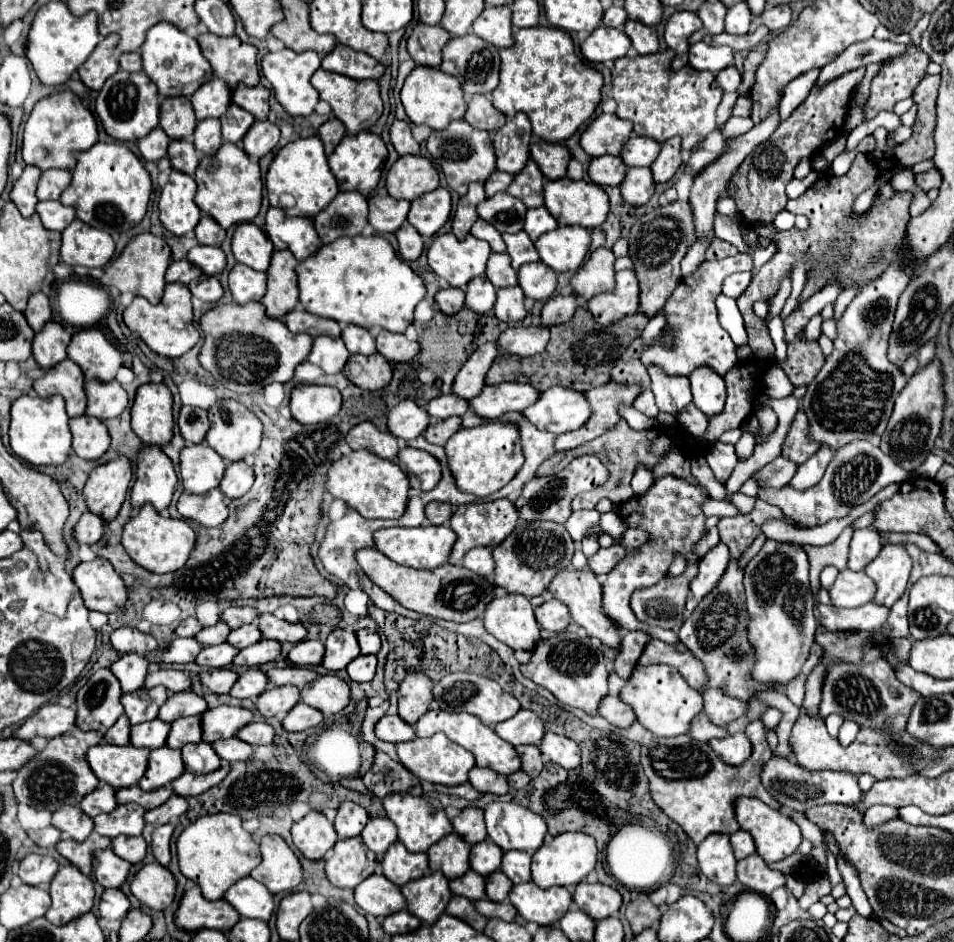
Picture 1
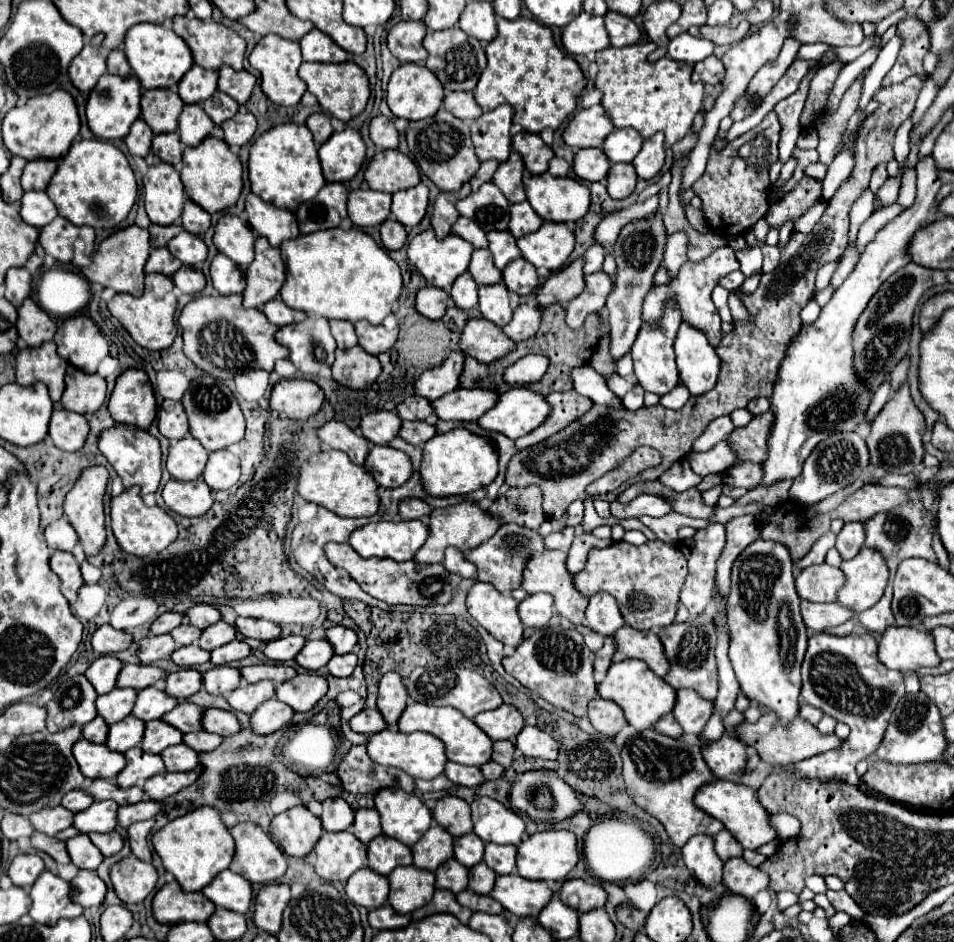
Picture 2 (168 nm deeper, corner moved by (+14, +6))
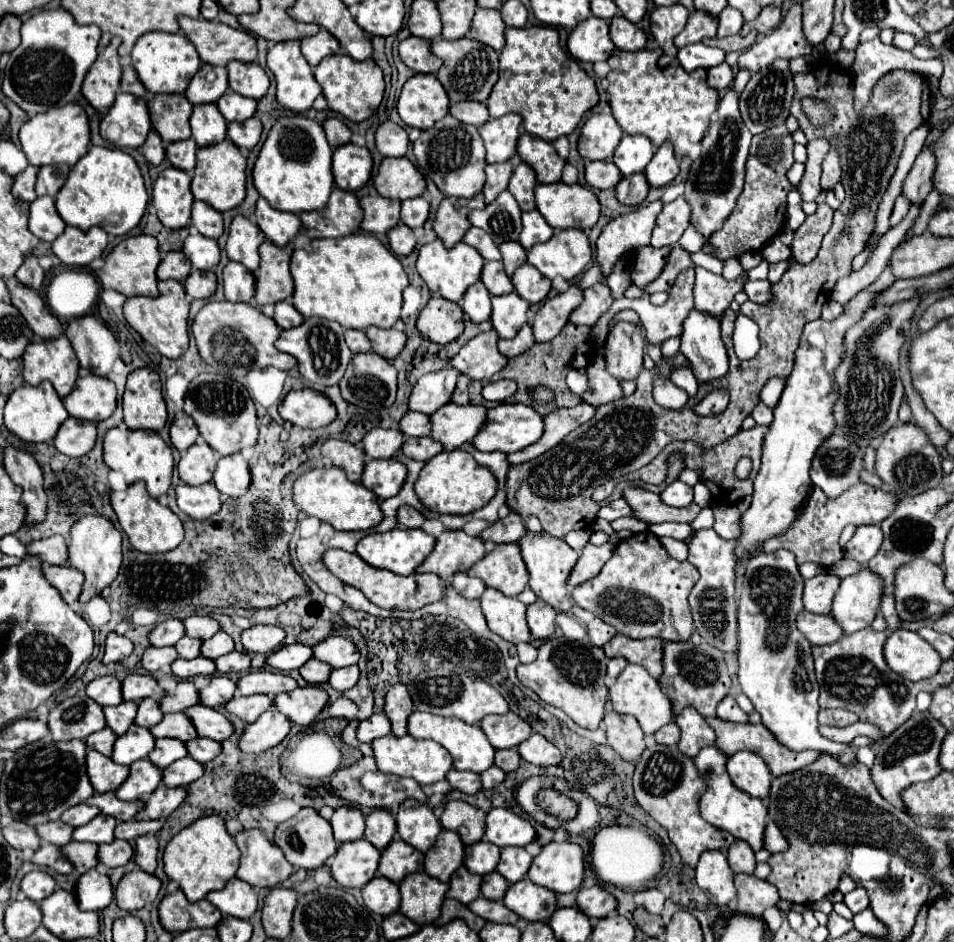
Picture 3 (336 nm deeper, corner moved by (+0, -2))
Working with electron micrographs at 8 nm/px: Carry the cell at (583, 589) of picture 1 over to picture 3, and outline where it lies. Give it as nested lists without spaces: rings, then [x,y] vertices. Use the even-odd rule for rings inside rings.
[[[527,535],[523,537],[523,541],[519,541],[521,545],[521,555],[523,555],[523,561],[527,565],[527,571],[529,571],[529,587],[533,589],[533,593],[547,601],[549,605],[553,605],[557,611],[565,611],[565,613],[573,613],[573,597],[569,593],[569,587],[567,587],[567,577],[571,575],[577,559],[579,559],[579,553],[573,551],[563,539],[555,539],[551,535]]]

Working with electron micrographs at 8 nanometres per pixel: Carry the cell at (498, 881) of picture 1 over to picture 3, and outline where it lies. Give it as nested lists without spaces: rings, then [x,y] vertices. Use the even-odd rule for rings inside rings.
[[[493,871],[493,873],[487,873],[487,875],[483,877],[481,895],[483,895],[485,899],[491,899],[491,901],[501,901],[503,895],[505,895],[505,891],[507,891],[507,887],[509,887],[507,879],[503,879],[497,871]]]

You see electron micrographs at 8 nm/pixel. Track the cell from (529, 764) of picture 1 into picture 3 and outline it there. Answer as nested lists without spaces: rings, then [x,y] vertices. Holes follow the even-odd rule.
[[[501,749],[495,753],[495,765],[505,773],[515,771],[519,767],[519,761],[521,761],[521,755],[517,749]]]

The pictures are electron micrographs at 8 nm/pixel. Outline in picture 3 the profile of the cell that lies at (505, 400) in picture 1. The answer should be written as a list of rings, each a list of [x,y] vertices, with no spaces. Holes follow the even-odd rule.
[[[447,403],[431,415],[431,437],[443,443],[445,449],[457,449],[461,443],[471,441],[479,433],[487,419],[487,407],[483,405],[457,405]]]

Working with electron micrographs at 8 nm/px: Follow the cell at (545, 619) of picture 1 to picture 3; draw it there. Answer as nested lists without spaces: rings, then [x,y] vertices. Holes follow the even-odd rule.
[[[541,599],[529,605],[527,623],[529,623],[533,639],[551,637],[555,633],[555,617],[557,617],[557,611],[549,603],[543,603]]]

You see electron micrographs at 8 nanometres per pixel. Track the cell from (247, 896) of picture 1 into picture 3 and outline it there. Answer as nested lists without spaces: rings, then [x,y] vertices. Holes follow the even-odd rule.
[[[233,877],[225,885],[225,889],[211,891],[207,895],[207,901],[219,907],[221,913],[227,913],[239,919],[251,919],[251,915],[257,911],[257,893],[249,883],[237,877]]]

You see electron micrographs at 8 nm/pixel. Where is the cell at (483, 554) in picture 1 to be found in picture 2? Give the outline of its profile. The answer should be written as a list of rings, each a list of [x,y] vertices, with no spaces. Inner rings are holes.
[[[449,547],[447,553],[445,553],[445,559],[443,559],[443,567],[453,573],[453,575],[459,575],[463,579],[475,579],[477,577],[477,567],[469,561],[465,561],[465,555],[455,549],[455,547]]]

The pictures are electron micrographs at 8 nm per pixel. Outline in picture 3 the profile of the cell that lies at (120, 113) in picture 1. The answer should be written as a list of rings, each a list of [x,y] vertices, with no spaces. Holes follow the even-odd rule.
[[[119,93],[113,107],[101,119],[101,137],[115,147],[141,147],[151,131],[147,99]]]

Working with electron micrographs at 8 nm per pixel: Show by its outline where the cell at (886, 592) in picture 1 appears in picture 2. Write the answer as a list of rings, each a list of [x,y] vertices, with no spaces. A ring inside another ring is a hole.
[[[863,547],[853,559],[843,561],[839,569],[845,575],[845,587],[837,593],[839,605],[857,615],[881,599],[889,579],[889,569],[881,553]]]

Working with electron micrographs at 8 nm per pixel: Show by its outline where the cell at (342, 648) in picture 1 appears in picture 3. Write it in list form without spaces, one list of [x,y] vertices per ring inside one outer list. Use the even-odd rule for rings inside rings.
[[[311,659],[307,661],[303,667],[301,667],[301,677],[311,683],[311,685],[321,685],[321,683],[327,683],[329,675],[333,673],[333,667],[329,663],[321,663],[319,659]]]

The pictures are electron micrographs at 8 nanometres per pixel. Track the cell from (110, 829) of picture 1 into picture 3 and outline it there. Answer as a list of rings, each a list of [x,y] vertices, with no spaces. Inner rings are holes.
[[[97,815],[95,819],[91,819],[87,825],[81,825],[79,829],[73,831],[73,839],[75,841],[89,841],[89,843],[111,843],[115,839],[113,831],[115,831],[117,819],[111,815]]]

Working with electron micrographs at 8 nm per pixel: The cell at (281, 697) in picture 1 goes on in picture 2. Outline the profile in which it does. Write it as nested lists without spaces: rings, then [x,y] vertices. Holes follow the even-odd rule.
[[[261,681],[261,683],[255,683],[255,685],[241,685],[241,687],[237,687],[233,693],[227,695],[227,703],[235,711],[253,713],[257,709],[257,705],[261,705],[267,699],[271,699],[273,695],[275,695],[273,683]]]

